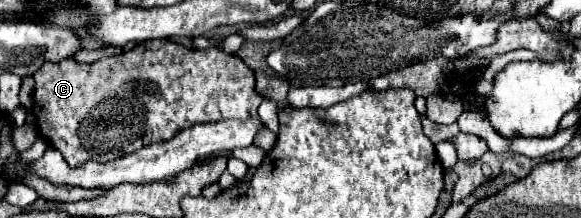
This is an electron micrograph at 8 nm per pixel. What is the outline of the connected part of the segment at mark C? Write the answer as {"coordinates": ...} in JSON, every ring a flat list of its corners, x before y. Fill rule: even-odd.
{"coordinates":[[147,40,143,44,137,44,133,50,127,50,119,56,111,56,111,58,101,58,93,64,79,64,75,60,63,60,63,62,45,62,35,74,33,74,33,80,35,80,35,92,33,92,33,116,35,116,35,124,37,124,37,130,39,134,43,134,43,138,63,154,65,162,69,166,83,166,85,162,93,160,93,162,99,162,99,164,105,164,105,162,111,162,111,160,117,160,121,158,123,154,131,154,135,150,139,150,139,146,147,146,147,142,161,142,163,138,173,138,179,130,185,130,185,128,191,128,195,124,205,124,205,122,219,122,219,120,227,120,227,118,247,118,251,114,257,114,257,108,261,104,261,96,255,92,255,76,253,76,253,70,247,68,247,64,239,58,239,56,233,56,233,54,227,54,219,48,207,48,207,50,189,50,181,44,173,44,169,40]]}

